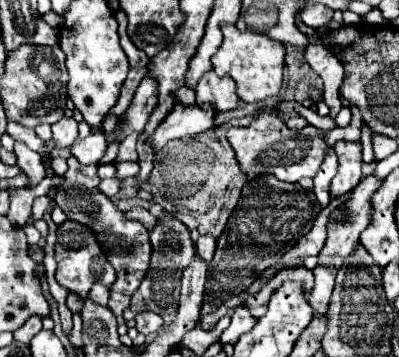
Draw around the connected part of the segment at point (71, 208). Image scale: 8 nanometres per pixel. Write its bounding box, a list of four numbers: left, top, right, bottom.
[55,158,153,334]

